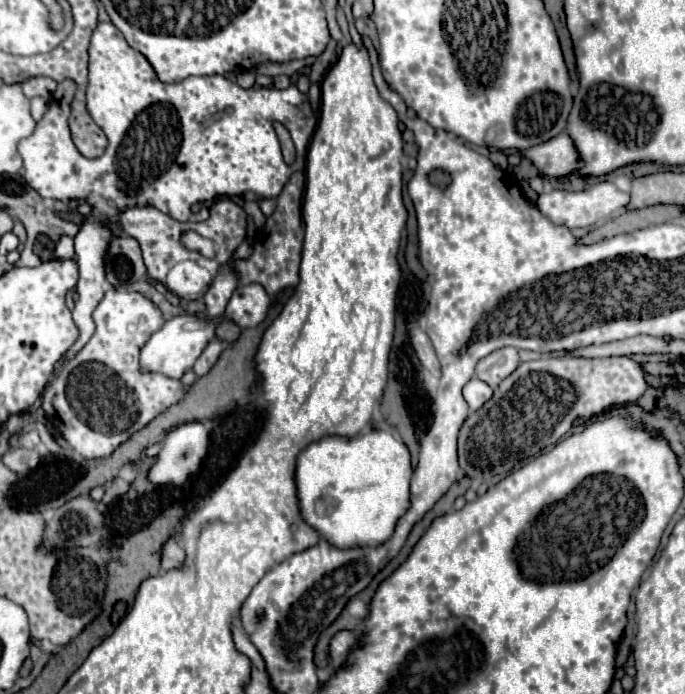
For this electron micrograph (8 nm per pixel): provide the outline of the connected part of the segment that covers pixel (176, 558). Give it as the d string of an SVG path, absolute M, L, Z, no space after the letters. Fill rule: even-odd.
M168 538L164 544L162 544L162 570L172 570L172 568L178 568L180 564L184 562L184 548L178 544L176 538Z

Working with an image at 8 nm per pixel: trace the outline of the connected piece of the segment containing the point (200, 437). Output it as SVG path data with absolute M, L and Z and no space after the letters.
M188 422L168 432L160 442L160 452L156 454L156 462L148 468L148 480L156 486L184 486L190 476L200 472L202 460L210 450L210 426L204 422Z

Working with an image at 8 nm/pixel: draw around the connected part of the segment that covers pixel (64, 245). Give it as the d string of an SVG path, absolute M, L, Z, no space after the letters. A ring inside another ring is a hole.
M64 236L58 244L56 244L56 250L54 250L54 254L58 256L58 258L72 258L74 260L74 240L70 238L70 236Z

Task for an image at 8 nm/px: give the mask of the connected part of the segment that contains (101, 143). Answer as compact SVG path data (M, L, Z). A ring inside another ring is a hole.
M72 114L70 116L70 130L72 130L72 140L76 144L76 148L88 156L88 158L96 158L102 156L108 140L104 136L104 132L94 124L94 120L86 118L88 114ZM86 118L86 120L80 120Z

